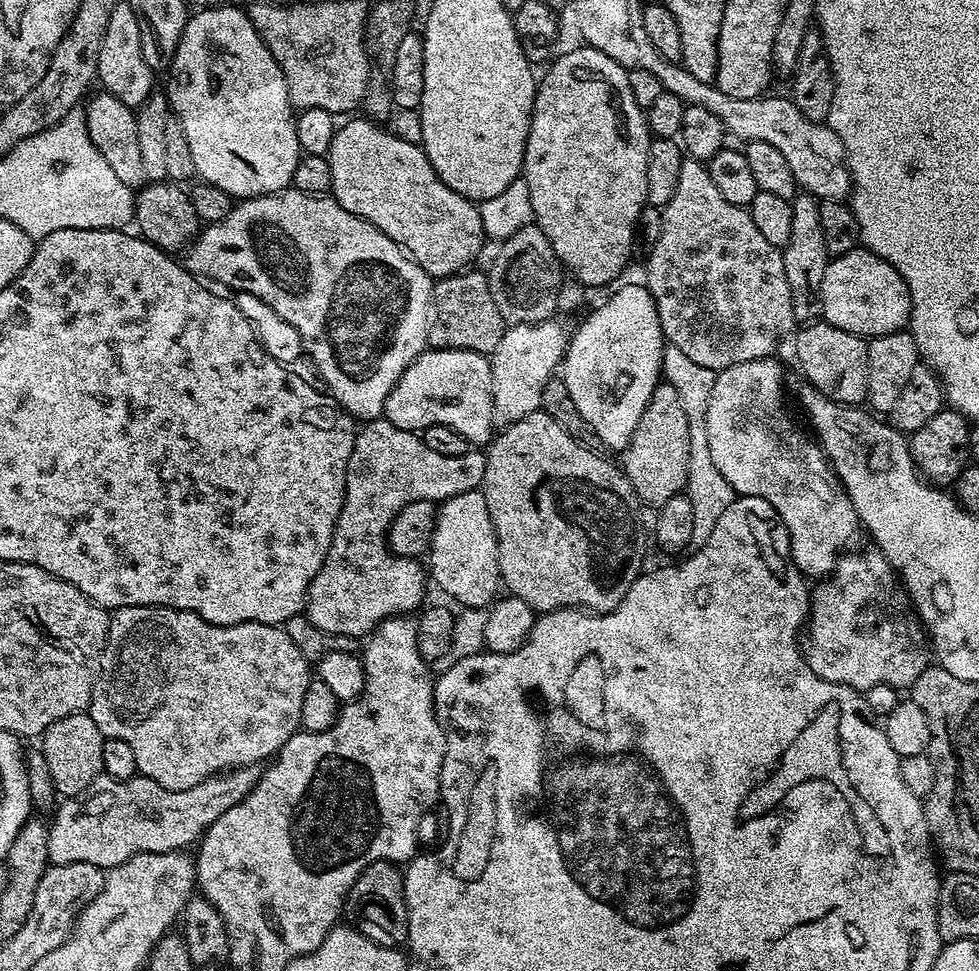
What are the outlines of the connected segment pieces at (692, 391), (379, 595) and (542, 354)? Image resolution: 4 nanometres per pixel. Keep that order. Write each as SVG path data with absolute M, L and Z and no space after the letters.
M665 345L661 375L667 384L678 390L678 399L682 402L682 410L686 410L686 422L690 426L690 470L688 471L688 487L686 495L694 506L694 534L692 539L700 544L708 536L712 524L722 518L726 506L734 498L730 482L718 474L718 466L714 466L714 458L710 458L710 442L706 438L706 406L710 406L710 390L714 390L716 373L706 366L699 366L677 347Z
M383 418L367 421L356 433L354 450L346 466L344 501L338 522L334 526L334 538L330 538L330 550L326 550L326 562L322 562L322 570L314 574L314 582L310 582L308 587L308 620L314 622L318 630L326 630L326 634L367 638L383 620L415 613L425 603L426 568L419 559L395 556L388 548L388 531L398 510L410 502L443 502L458 494L477 491L483 485L485 474L486 455L483 451L469 450L453 457L438 454L437 451L430 450L417 433L402 430Z
M553 318L537 324L513 324L505 327L502 342L498 342L490 354L493 425L507 426L526 418L526 414L541 411L544 384L561 367L570 339L570 328L558 321Z

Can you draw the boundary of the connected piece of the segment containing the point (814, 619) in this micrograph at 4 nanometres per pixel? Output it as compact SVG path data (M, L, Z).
M853 551L851 554L841 555L831 576L821 579L817 583L820 585L811 589L806 633L808 632L808 640L812 645L806 648L806 659L810 670L826 678L826 682L845 684L847 688L857 690L883 684L897 690L908 690L918 674L930 667L930 641L900 577L881 552L871 551Z

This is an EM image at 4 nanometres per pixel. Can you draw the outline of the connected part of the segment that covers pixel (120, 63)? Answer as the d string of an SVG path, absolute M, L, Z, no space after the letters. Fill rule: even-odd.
M118 2L114 6L114 14L110 14L110 23L106 25L106 34L102 37L102 50L98 50L98 66L96 80L105 92L114 94L118 102L126 102L126 106L138 109L157 91L157 73L142 58L142 30L138 30L138 18L134 10L126 2Z

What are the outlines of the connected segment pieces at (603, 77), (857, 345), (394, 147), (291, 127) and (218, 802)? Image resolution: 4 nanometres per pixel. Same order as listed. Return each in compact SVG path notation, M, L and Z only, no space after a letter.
M579 46L572 48L569 52L564 52L548 68L548 73L539 77L536 86L536 97L532 107L532 121L530 122L530 134L526 142L524 151L524 166L522 178L526 186L530 186L530 206L532 207L532 218L537 228L546 234L546 238L554 246L554 254L559 258L561 265L575 279L584 285L585 289L600 288L603 284L608 284L611 280L619 281L620 275L624 272L624 267L628 264L628 259L633 259L632 251L632 228L636 225L638 214L648 204L646 194L646 162L648 161L648 146L650 143L650 133L646 123L645 109L634 102L634 94L630 94L630 78L628 69L623 68L614 58L606 58L602 50Z
M824 319L808 322L803 325L796 336L796 360L800 363L803 379L817 388L827 400L836 404L860 406L868 399L868 340L858 334L850 334L846 330L838 330L838 326L828 324Z
M348 118L348 120L337 127L334 138L330 142L330 150L328 151L328 161L330 162L330 178L332 179L332 191L330 193L333 200L337 200L342 207L350 214L354 214L358 218L362 218L366 222L373 224L378 231L386 234L386 238L390 238L395 244L400 245L412 261L418 266L422 266L422 270L426 270L426 274L433 278L443 278L453 276L456 272L465 271L469 267L468 264L480 252L480 247L486 244L484 227L480 218L480 209L473 201L465 198L462 194L458 194L454 190L450 190L450 186L446 186L439 178L434 170L434 166L429 162L428 156L419 144L411 144L410 142L402 142L402 138L398 138L387 127L381 126L379 123L373 122L367 118L359 118L360 120L352 120L356 118Z
M223 4L214 8L201 8L189 15L186 26L182 30L182 38L178 42L178 50L172 59L171 69L167 73L169 76L166 95L168 105L172 108L173 117L179 120L182 130L186 134L186 142L190 142L190 154L194 158L196 176L203 183L218 186L218 190L226 190L226 194L230 194L237 201L252 200L256 196L270 196L285 191L292 183L294 170L298 166L302 153L298 146L296 116L292 104L288 101L288 83L278 62L274 62L274 54L270 54L270 50L266 46L266 42L262 42L258 30L254 30L254 22L250 22L248 13L243 7L231 8L230 5Z
M245 764L204 779L190 790L180 791L167 790L153 779L141 775L128 780L116 780L102 774L92 783L90 793L82 797L65 797L56 806L52 816L54 820L51 820L48 829L49 861L58 865L86 862L107 870L125 864L138 853L166 853L185 849L186 845L194 844L222 814L250 794L250 790L254 790L261 771L260 764Z

